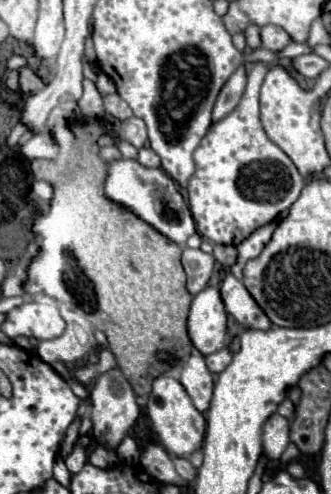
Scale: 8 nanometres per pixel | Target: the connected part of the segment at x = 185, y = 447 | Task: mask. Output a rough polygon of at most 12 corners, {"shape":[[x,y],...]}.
{"shape":[[158,376],[148,416],[160,444],[190,458],[206,418],[182,384]]}

